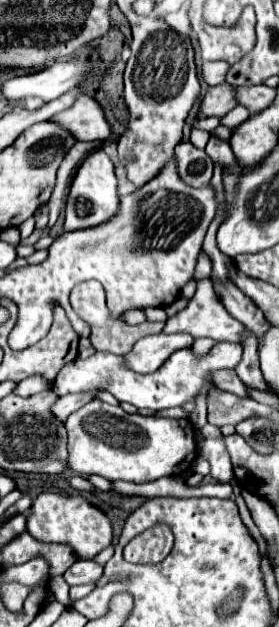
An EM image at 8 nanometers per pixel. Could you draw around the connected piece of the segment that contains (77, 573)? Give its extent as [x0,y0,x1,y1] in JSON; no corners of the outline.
[64,561,102,585]

